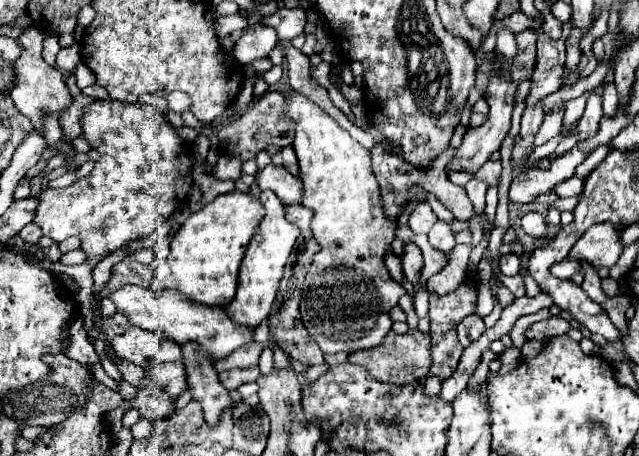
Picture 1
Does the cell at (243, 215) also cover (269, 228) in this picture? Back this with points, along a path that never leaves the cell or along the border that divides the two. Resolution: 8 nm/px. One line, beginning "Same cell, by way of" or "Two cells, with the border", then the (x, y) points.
Two cells, with the border (233, 299), (237, 292), (239, 267), (242, 258), (253, 235), (256, 233), (260, 220), (265, 216), (265, 208), (261, 205), (258, 198)

